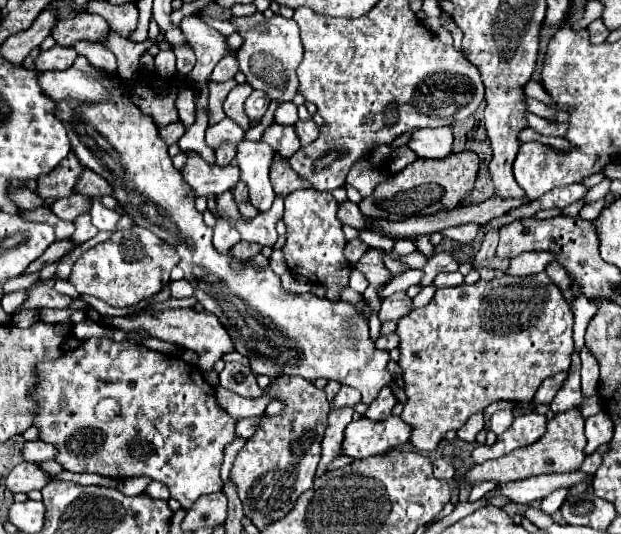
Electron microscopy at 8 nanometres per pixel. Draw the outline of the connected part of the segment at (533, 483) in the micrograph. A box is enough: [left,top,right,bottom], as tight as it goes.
[488,472,590,504]

